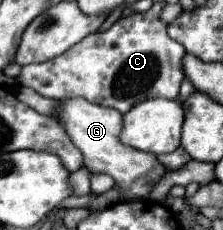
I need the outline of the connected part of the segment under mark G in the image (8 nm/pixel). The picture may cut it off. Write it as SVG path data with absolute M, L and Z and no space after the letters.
M69 98L59 102L55 116L65 128L71 142L83 152L83 168L91 174L109 174L119 186L121 200L147 198L151 186L167 172L163 166L159 166L153 154L143 154L131 150L129 146L121 146L119 130L123 128L123 116L117 110L107 110L105 106L91 104L83 98Z

